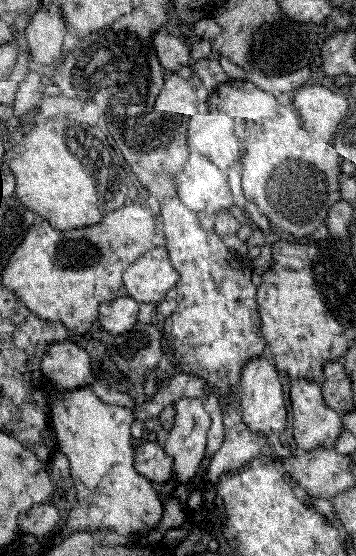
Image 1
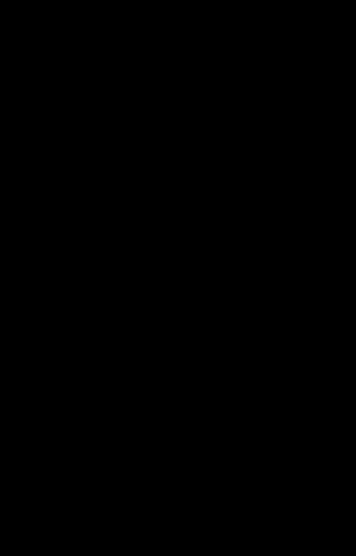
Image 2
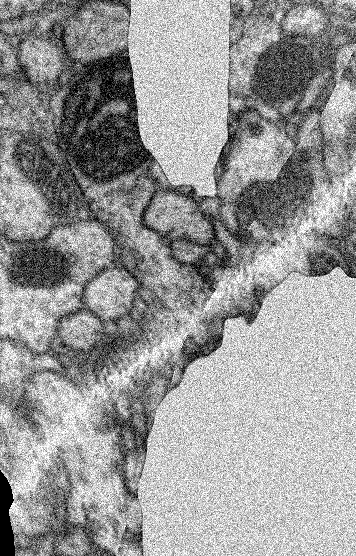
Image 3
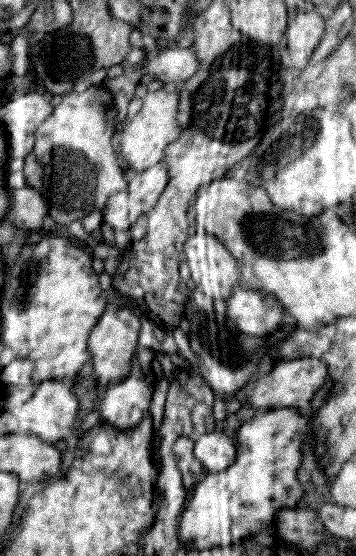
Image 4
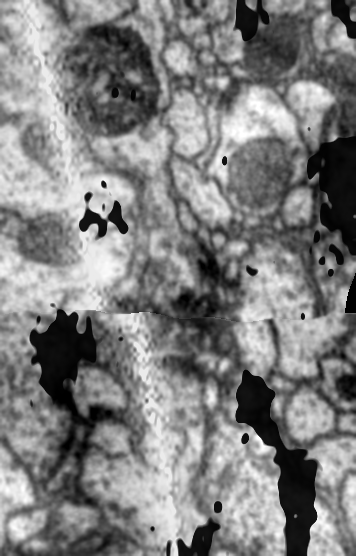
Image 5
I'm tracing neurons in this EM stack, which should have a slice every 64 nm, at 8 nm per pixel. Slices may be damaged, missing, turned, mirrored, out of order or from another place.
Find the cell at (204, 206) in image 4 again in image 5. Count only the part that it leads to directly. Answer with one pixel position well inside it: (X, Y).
(26, 268)

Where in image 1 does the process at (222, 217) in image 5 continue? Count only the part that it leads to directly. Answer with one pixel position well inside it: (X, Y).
(204, 188)

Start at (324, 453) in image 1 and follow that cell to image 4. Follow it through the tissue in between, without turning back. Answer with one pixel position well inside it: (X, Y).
(29, 458)

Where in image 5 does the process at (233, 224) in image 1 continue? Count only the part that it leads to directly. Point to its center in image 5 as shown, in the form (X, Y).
(188, 220)

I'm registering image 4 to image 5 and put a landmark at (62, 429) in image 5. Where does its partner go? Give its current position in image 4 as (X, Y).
(319, 428)

